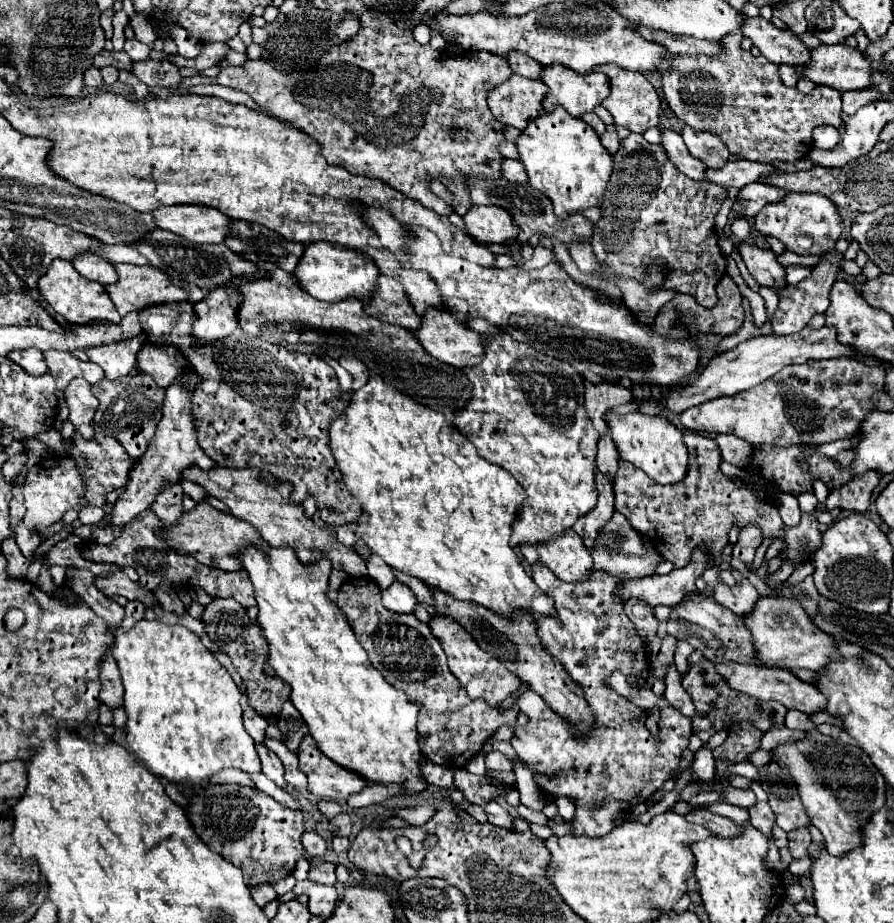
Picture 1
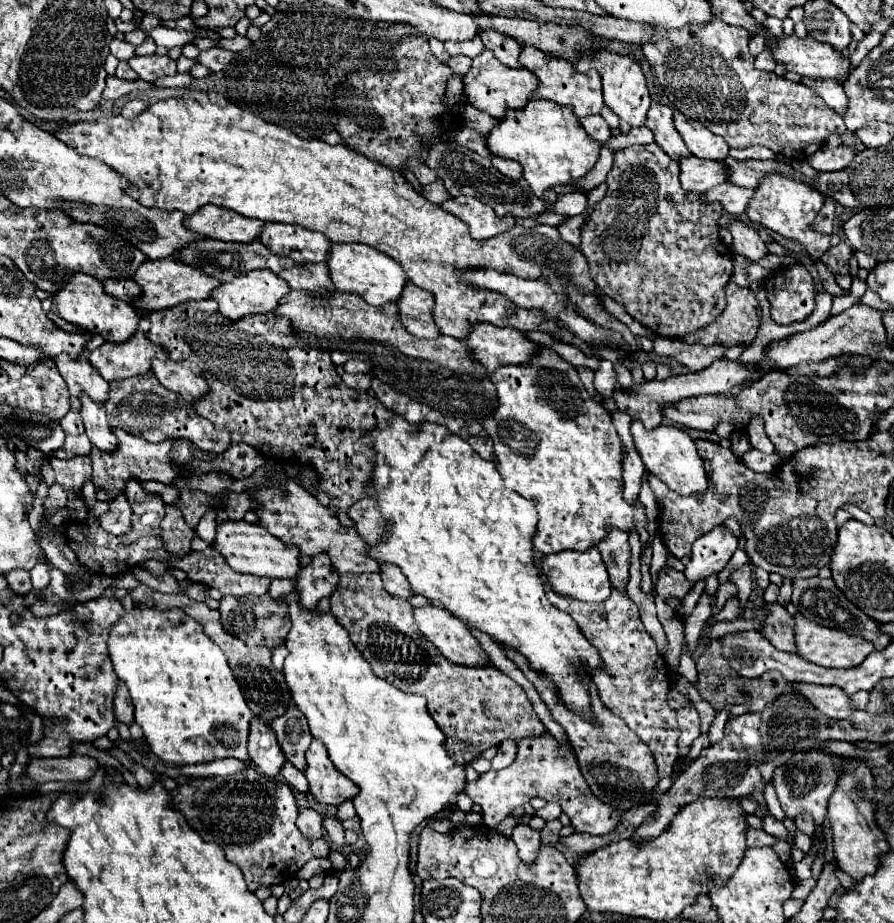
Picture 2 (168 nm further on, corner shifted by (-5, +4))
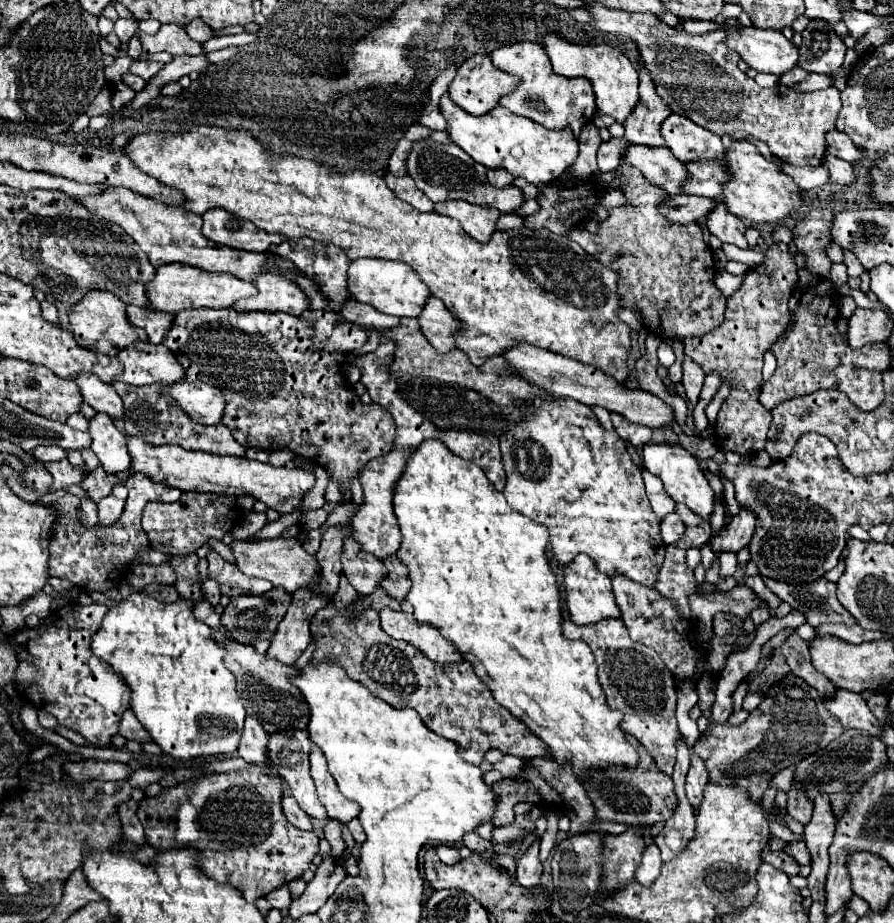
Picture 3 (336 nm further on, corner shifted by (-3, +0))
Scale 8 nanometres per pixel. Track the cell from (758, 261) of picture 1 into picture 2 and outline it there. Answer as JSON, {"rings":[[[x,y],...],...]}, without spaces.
{"rings":[[[736,219],[736,221],[730,221],[726,229],[728,229],[730,235],[734,237],[732,247],[734,247],[734,251],[736,251],[738,255],[750,259],[752,263],[756,263],[756,261],[760,261],[764,255],[768,255],[768,249],[766,249],[766,245],[764,245],[764,241],[762,241],[762,239],[758,237],[758,233],[756,233],[752,227],[748,227],[744,221],[738,221],[738,219]]]}

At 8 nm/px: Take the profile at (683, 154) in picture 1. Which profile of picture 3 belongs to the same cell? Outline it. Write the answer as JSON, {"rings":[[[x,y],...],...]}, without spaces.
{"rings":[[[646,69],[640,71],[640,103],[634,115],[626,119],[626,139],[630,143],[640,143],[648,147],[662,147],[664,139],[660,135],[662,121],[672,113],[672,109],[658,97],[652,77]]]}

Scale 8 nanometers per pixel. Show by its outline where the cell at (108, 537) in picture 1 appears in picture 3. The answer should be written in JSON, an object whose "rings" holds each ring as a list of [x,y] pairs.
{"rings":[[[118,485],[118,487],[114,487],[114,491],[108,497],[98,501],[98,523],[100,525],[114,525],[118,521],[118,517],[124,511],[126,495],[128,495],[126,487]]]}

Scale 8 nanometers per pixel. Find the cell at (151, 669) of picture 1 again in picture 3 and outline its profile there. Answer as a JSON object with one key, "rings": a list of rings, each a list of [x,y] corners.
{"rings":[[[132,593],[106,613],[94,635],[92,651],[124,679],[130,689],[130,707],[136,719],[168,757],[190,761],[196,757],[234,755],[238,751],[246,711],[234,689],[234,675],[226,669],[222,647],[212,639],[210,627],[192,615],[188,601],[160,603],[144,593]]]}

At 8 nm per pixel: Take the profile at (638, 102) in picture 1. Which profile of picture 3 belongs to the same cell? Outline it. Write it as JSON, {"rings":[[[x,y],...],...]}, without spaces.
{"rings":[[[550,33],[544,39],[544,47],[558,75],[562,77],[584,75],[586,79],[590,79],[600,113],[612,115],[618,123],[624,123],[628,119],[628,115],[638,105],[640,95],[638,95],[638,73],[624,53],[614,51],[610,45],[604,45],[604,43],[602,45],[572,45],[554,33]]]}

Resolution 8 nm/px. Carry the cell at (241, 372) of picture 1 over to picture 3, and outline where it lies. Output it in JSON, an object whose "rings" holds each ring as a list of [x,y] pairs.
{"rings":[[[200,307],[200,309],[186,309],[186,311],[180,311],[170,329],[166,331],[164,335],[164,345],[176,355],[178,363],[184,367],[184,373],[186,373],[186,379],[202,379],[210,385],[220,385],[220,391],[224,393],[224,399],[226,399],[226,409],[224,409],[224,415],[222,415],[222,423],[232,431],[234,439],[242,445],[242,447],[256,447],[256,449],[264,449],[264,451],[280,451],[280,449],[288,449],[292,451],[294,455],[298,457],[304,457],[320,467],[324,467],[330,477],[332,477],[332,483],[342,491],[342,497],[344,497],[344,503],[348,503],[352,499],[352,491],[350,491],[350,485],[352,485],[352,479],[358,477],[358,473],[362,471],[362,467],[376,459],[376,457],[384,457],[386,451],[392,451],[394,447],[394,435],[392,435],[392,427],[394,425],[394,419],[392,415],[376,405],[376,403],[370,403],[370,405],[364,405],[360,401],[358,395],[354,395],[354,391],[348,387],[346,379],[344,379],[344,373],[342,373],[342,365],[344,365],[344,357],[342,353],[348,353],[348,351],[354,351],[354,349],[362,349],[362,345],[366,343],[368,335],[366,331],[344,319],[342,315],[334,313],[334,311],[306,311],[302,315],[286,315],[286,313],[280,313],[280,311],[256,311],[256,313],[234,313],[234,309],[210,309],[210,307]]]}

